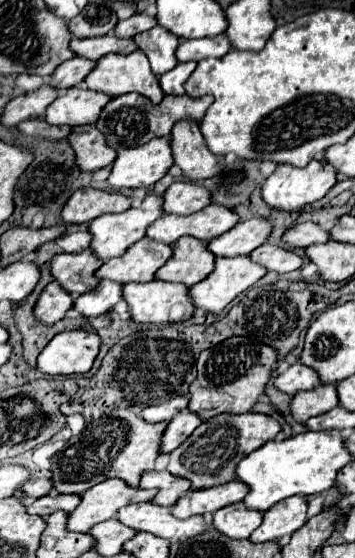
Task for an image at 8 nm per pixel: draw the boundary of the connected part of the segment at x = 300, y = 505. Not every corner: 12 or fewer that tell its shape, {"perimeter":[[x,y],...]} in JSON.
{"perimeter":[[287,498],[263,514],[251,542],[279,540],[307,520],[305,498]]}

